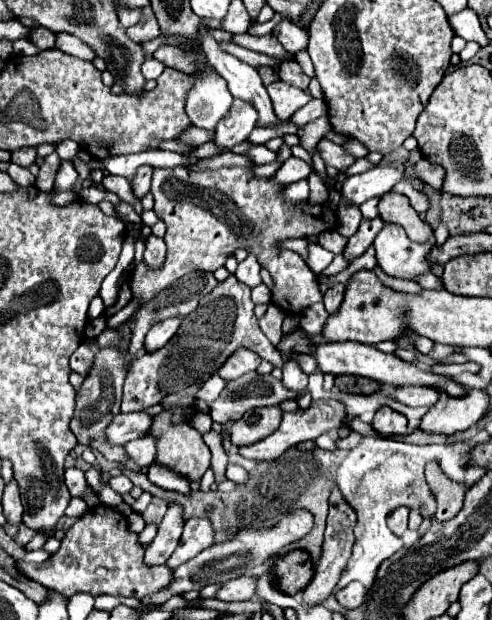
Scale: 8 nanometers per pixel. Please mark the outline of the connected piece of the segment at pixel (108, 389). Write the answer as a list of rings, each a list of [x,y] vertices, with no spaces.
[[[99,349],[95,355],[95,365],[91,369],[91,373],[85,377],[83,387],[77,391],[77,409],[75,409],[75,417],[71,419],[71,431],[75,433],[77,441],[83,445],[91,445],[95,449],[99,449],[109,461],[121,461],[125,463],[129,469],[139,471],[139,467],[127,459],[125,449],[121,447],[111,447],[105,441],[105,427],[111,423],[111,419],[119,413],[121,407],[121,395],[123,395],[123,381],[125,381],[125,373],[123,369],[123,359],[119,357],[119,353],[115,349]]]

